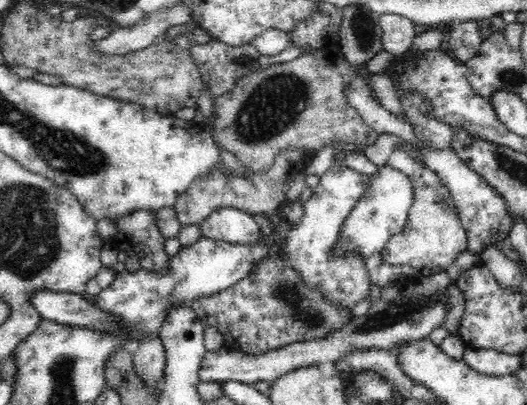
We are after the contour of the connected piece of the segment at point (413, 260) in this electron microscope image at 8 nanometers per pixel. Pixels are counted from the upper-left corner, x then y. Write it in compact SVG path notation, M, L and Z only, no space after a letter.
M400 143L394 148L387 166L402 171L410 178L413 202L407 215L407 223L402 231L390 237L383 247L383 260L390 265L410 266L417 271L419 276L424 277L447 271L447 267L467 250L468 234L457 214L454 198L448 188L442 185L434 171L413 159L410 153L402 149Z

